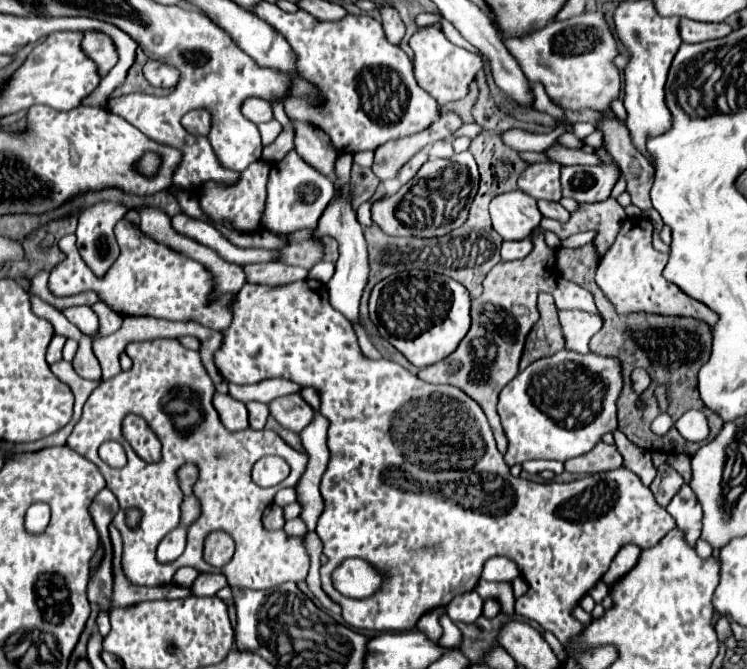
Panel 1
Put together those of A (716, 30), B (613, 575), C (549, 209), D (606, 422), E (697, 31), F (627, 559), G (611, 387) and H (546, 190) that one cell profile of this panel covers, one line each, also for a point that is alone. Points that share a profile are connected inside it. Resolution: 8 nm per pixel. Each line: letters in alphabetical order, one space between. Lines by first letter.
A E
B F
C
D G
H

